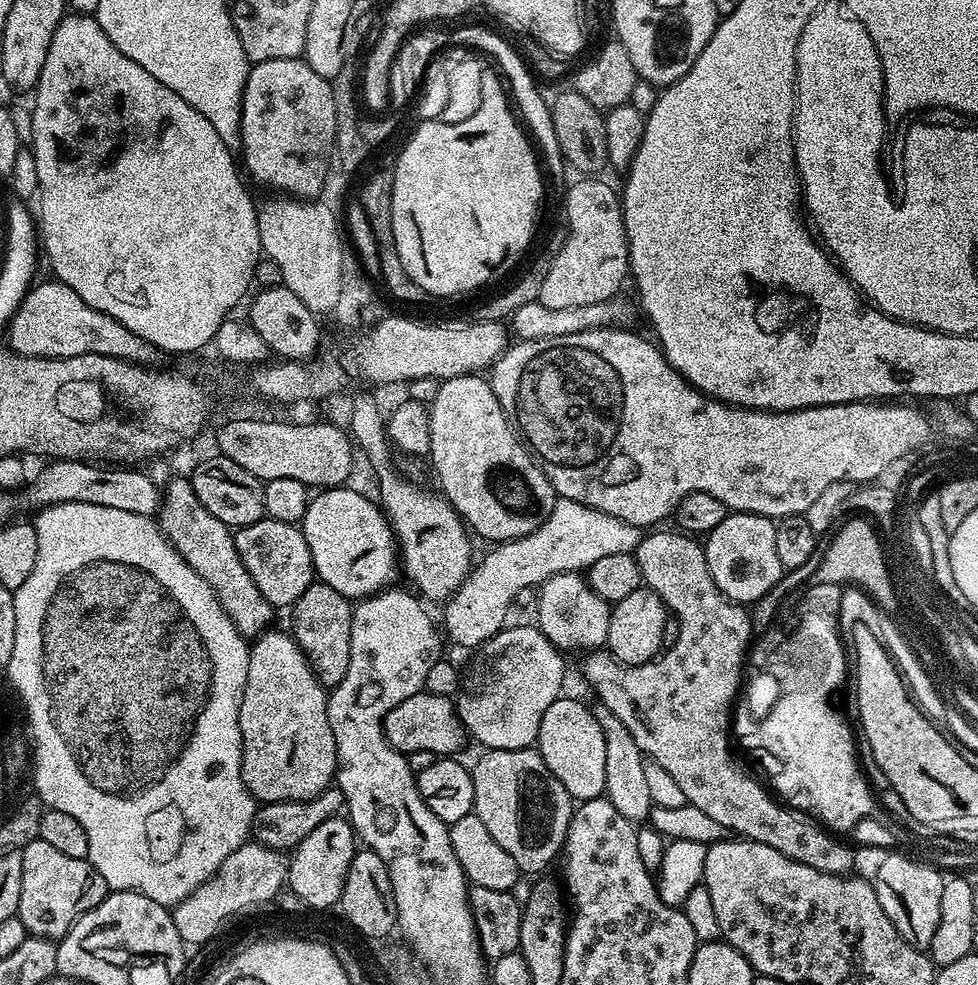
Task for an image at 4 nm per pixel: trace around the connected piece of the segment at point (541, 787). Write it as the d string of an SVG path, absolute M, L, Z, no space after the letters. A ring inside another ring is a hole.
M531 747L522 749L492 749L481 751L475 766L471 770L474 782L474 811L486 830L518 862L521 873L540 872L552 859L561 855L564 839L568 837L568 827L572 821L574 801L572 795L550 774L544 759L540 757L539 751Z

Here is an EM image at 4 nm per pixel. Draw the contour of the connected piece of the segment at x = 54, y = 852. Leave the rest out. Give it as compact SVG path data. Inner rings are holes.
M36 839L19 851L22 858L22 898L18 898L18 915L30 936L44 936L56 942L72 929L110 889L108 883L88 860L69 858L42 839Z

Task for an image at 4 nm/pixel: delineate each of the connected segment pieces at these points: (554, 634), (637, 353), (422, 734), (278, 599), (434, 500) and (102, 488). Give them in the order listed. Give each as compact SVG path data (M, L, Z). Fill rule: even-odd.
M580 572L554 574L539 585L539 592L534 620L554 647L568 654L569 652L588 654L607 645L612 608L598 594L594 594L594 590Z
M595 328L582 330L582 334L566 334L563 338L538 338L522 340L505 348L490 369L490 383L502 410L508 416L513 429L518 433L532 459L546 474L557 497L573 500L590 506L602 514L610 514L622 522L630 522L641 530L651 529L659 520L673 515L686 494L701 492L718 498L733 512L749 512L759 516L799 516L807 513L810 502L834 482L848 481L853 486L864 486L876 482L892 462L911 457L915 448L920 448L934 433L934 424L908 402L857 402L854 404L823 404L817 408L799 408L796 412L761 412L758 408L739 408L736 404L723 404L699 392L693 384L683 380L670 365L664 353L647 335L627 332L624 328Z
M415 692L406 702L398 702L384 719L384 736L392 748L402 753L414 750L430 750L437 758L448 758L465 747L465 728L460 723L456 705L447 696Z
M265 518L245 528L235 529L234 535L242 566L250 570L254 586L258 586L258 590L262 590L264 597L277 609L287 609L295 604L296 599L313 584L314 569L310 546L297 525Z
M362 392L353 398L352 417L349 418L348 424L355 447L359 451L360 448L364 451L364 456L368 459L373 474L376 475L375 495L378 497L380 507L384 509L384 515L388 518L388 525L396 535L398 560L402 565L403 575L404 572L408 575L409 582L413 584L411 587L425 601L447 601L448 597L460 589L462 582L474 567L473 537L469 529L451 502L445 500L439 491L426 492L418 485L411 484L396 469L396 464L392 461L394 454L388 438L385 413L383 411L380 413L380 408L370 393Z
M53 460L40 472L40 477L27 485L28 504L32 510L62 502L94 502L94 506L114 506L129 514L155 517L162 503L161 485L156 485L144 472L132 466L97 466L83 460Z

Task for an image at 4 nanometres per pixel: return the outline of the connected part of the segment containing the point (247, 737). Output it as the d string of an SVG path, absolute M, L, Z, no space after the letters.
M265 630L248 650L246 690L239 714L242 778L260 804L320 796L336 774L336 743L328 717L329 693L308 665L295 636Z

